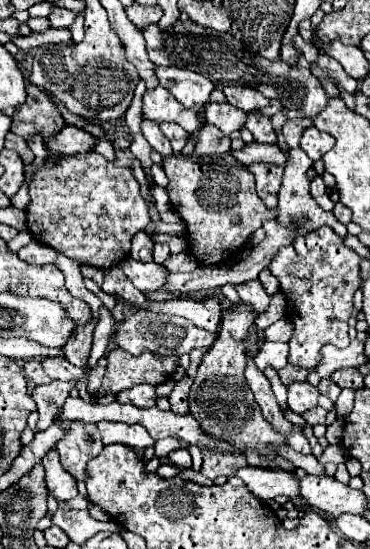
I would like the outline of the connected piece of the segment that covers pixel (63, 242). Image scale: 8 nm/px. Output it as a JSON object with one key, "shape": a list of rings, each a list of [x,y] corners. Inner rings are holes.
{"shape":[[[84,152],[58,160],[56,156],[48,156],[44,168],[40,168],[34,180],[28,182],[32,202],[28,206],[26,218],[28,230],[32,232],[34,240],[48,244],[50,248],[66,254],[80,264],[96,266],[102,270],[118,266],[130,254],[130,238],[136,232],[144,230],[144,226],[150,222],[148,206],[140,194],[140,184],[132,172],[132,160],[134,156],[128,152],[118,152],[114,160],[106,160],[96,152]]]}

